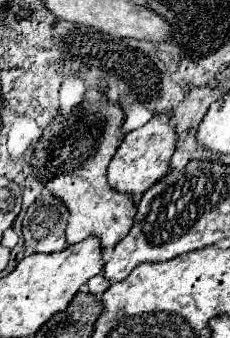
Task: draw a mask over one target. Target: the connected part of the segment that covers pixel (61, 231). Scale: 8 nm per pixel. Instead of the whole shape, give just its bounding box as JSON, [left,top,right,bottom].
[23,196,69,252]

